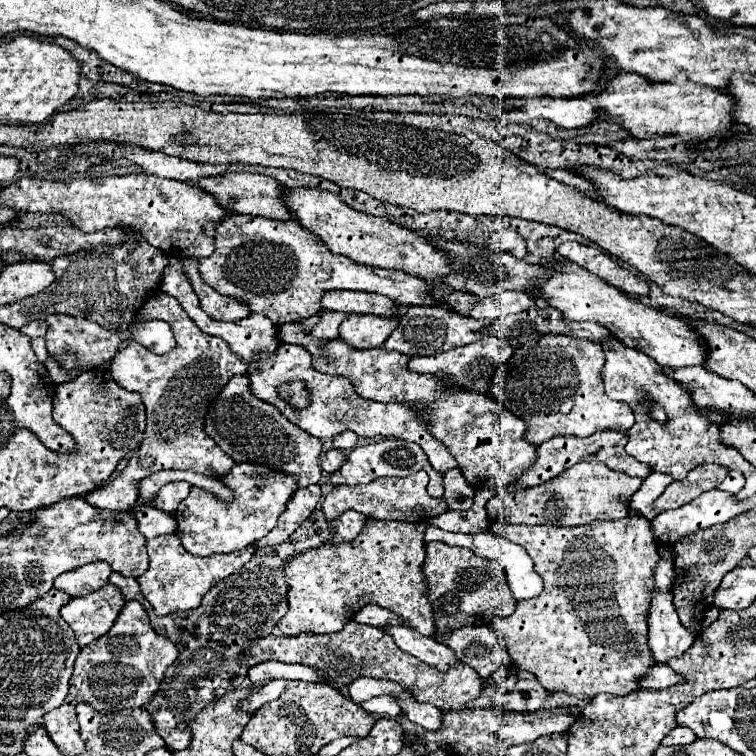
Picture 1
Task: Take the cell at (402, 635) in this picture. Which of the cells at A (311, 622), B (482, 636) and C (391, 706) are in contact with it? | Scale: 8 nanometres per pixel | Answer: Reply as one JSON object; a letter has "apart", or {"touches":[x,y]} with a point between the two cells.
{"A":{"touches":[417,630]},"B":{"touches":[448,647]},"C":"apart"}

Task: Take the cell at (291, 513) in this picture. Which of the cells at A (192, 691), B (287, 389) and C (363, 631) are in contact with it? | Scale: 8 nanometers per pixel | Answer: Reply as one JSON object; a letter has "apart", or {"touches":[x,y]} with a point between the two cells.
{"A":{"touches":[293,531]},"B":"apart","C":"apart"}

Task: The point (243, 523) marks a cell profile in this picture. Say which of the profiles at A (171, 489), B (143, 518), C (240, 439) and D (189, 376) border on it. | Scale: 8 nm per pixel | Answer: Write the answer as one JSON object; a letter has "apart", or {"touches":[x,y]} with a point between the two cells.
{"A":{"touches":[183,500]},"B":{"touches":[175,522]},"C":{"touches":[270,467]},"D":{"touches":[227,471]}}

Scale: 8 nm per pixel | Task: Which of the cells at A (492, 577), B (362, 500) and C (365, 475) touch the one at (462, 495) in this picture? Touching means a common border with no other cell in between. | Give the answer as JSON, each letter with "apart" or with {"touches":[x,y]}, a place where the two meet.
{"A":"apart","B":{"touches":[446,503]},"C":{"touches":[442,485]}}

